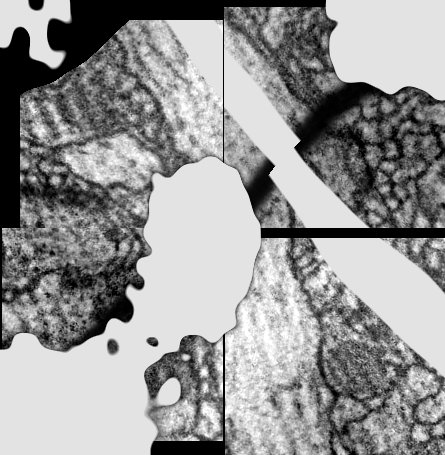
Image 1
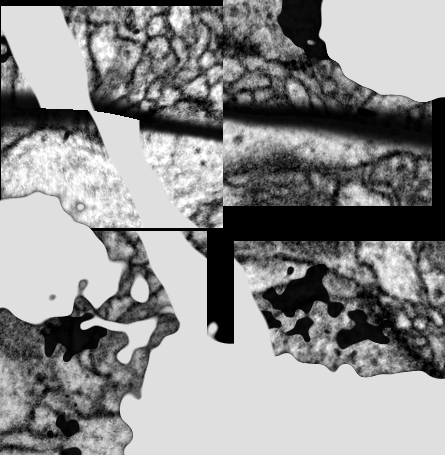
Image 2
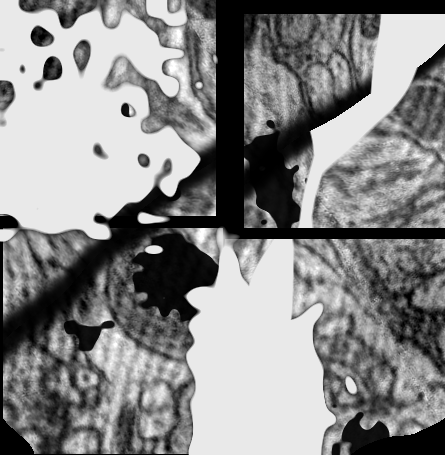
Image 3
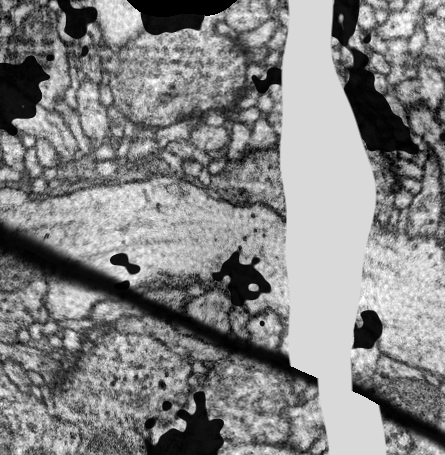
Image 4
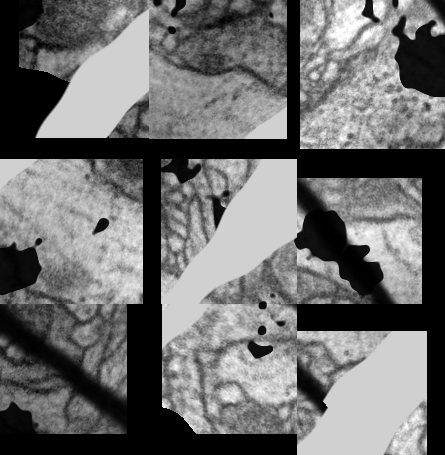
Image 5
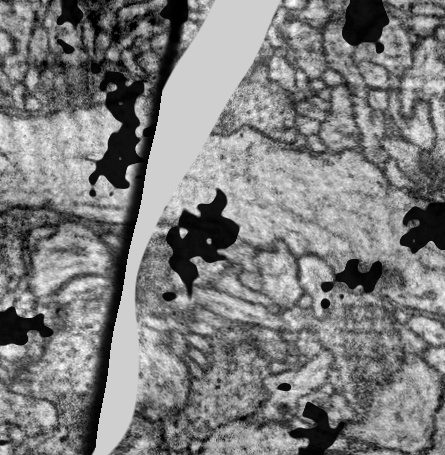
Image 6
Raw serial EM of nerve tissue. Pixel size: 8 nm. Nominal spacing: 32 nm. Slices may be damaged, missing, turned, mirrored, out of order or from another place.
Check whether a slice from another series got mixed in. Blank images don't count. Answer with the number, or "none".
3

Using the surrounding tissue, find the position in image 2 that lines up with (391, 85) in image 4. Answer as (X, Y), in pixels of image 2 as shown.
(145, 47)

